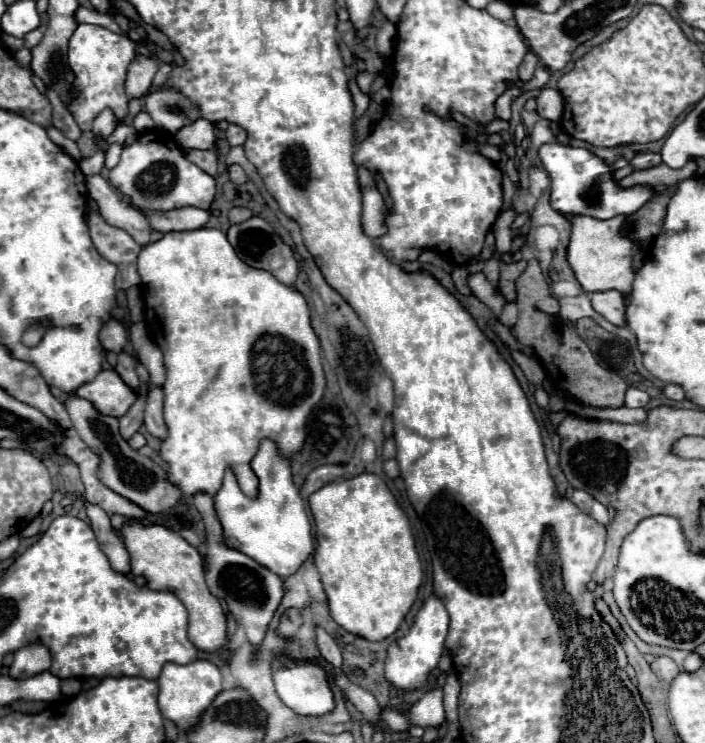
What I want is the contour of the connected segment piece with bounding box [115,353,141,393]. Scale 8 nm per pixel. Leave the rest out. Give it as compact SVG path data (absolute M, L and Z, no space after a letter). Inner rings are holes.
M119 353L119 361L117 361L117 367L115 367L115 371L119 373L119 377L135 391L135 393L139 393L139 377L137 377L137 373L135 373L135 357L131 357L131 355L127 355L127 353Z

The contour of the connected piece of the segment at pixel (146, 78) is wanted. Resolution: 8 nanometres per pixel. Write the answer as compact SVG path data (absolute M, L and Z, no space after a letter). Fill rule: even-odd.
M135 55L135 59L129 65L127 71L127 83L125 83L125 91L131 97L143 97L145 93L149 93L153 77L159 69L159 61L153 57L145 57L145 55Z

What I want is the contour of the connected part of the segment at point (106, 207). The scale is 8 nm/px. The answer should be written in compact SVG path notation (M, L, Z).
M101 175L87 177L87 189L89 189L89 197L95 199L107 223L127 231L139 245L149 243L153 229L147 217L141 211L133 209L131 205L121 203L121 195Z

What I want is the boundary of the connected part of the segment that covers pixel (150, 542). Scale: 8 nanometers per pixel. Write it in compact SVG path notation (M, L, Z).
M131 519L119 531L131 555L131 573L143 575L147 585L155 591L173 591L189 613L189 639L205 653L217 653L227 643L227 617L221 603L211 595L205 583L203 559L179 533L167 527L145 527L141 521Z

